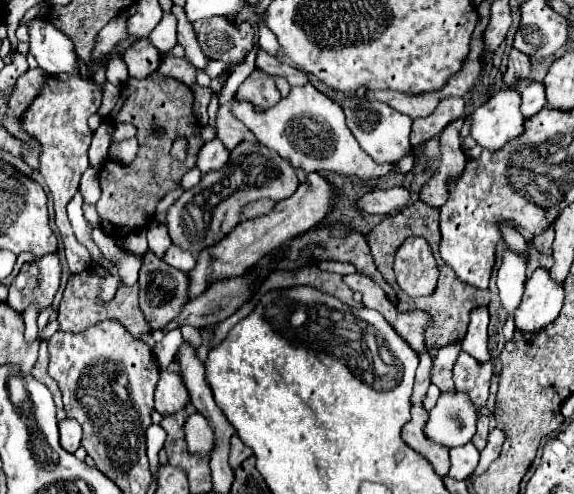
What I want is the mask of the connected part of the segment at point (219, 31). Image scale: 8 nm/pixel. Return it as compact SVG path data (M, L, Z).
M212 16L208 20L194 22L194 30L204 54L210 60L240 62L252 48L254 28L248 24L248 34L244 34L236 24L222 16Z

